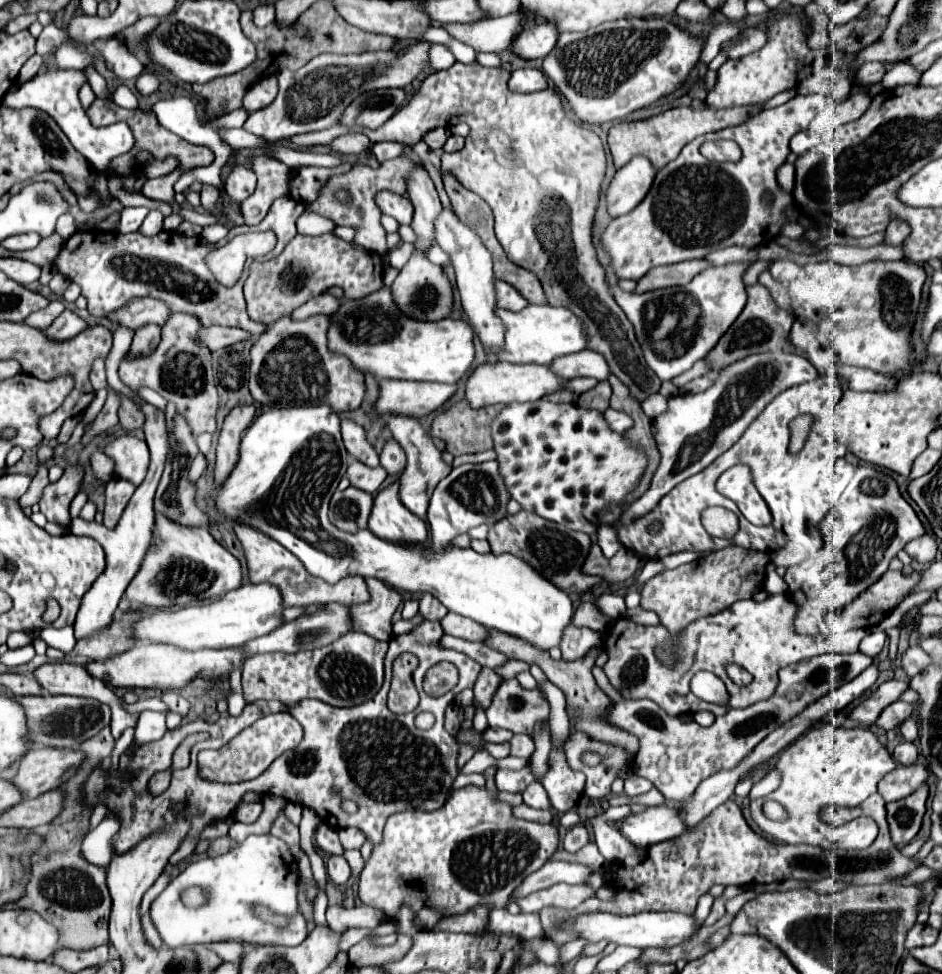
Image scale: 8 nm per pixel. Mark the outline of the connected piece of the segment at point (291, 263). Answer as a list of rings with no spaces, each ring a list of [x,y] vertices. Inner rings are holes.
[[[297,234],[277,258],[251,264],[245,280],[247,314],[253,322],[271,324],[279,316],[289,314],[307,300],[323,294],[331,286],[341,286],[347,300],[365,298],[383,288],[383,260],[379,256],[375,258],[371,252],[353,250],[349,242],[343,242],[333,234]]]

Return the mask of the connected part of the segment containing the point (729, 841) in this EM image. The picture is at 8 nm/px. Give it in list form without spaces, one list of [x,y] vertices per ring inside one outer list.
[[[873,794],[865,804],[857,808],[859,816],[869,816],[879,824],[879,836],[873,842],[873,846],[865,850],[825,850],[817,846],[805,846],[805,844],[773,844],[761,836],[757,836],[745,822],[741,808],[727,800],[719,808],[711,812],[709,818],[705,818],[699,828],[691,834],[681,834],[673,840],[653,844],[647,852],[647,858],[635,866],[613,866],[615,880],[611,880],[617,900],[615,902],[601,902],[593,896],[593,900],[587,900],[577,908],[573,914],[563,912],[557,908],[547,908],[541,914],[541,924],[545,930],[545,936],[553,940],[553,944],[561,946],[563,942],[573,942],[573,934],[555,930],[557,922],[569,920],[575,914],[587,914],[587,912],[613,912],[613,914],[639,914],[645,910],[653,912],[665,912],[665,910],[677,910],[677,912],[695,912],[697,900],[701,894],[705,894],[715,884],[735,884],[735,886],[753,886],[753,884],[771,884],[771,882],[783,882],[783,880],[823,880],[823,878],[841,878],[841,880],[853,880],[857,876],[857,884],[885,884],[899,880],[913,872],[917,866],[923,866],[923,862],[917,862],[909,856],[901,854],[901,848],[897,848],[889,836],[887,822],[881,822],[881,812],[885,812],[885,802],[879,798],[879,794]]]

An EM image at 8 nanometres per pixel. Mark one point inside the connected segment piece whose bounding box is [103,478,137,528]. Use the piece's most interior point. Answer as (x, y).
(119, 491)

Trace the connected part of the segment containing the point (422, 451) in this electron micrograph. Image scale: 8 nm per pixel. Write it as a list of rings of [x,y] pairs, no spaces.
[[[389,414],[387,416],[387,428],[391,430],[393,440],[405,450],[407,454],[407,468],[399,478],[399,498],[401,502],[413,512],[417,514],[421,520],[427,520],[427,506],[431,500],[431,494],[435,490],[435,486],[439,484],[441,478],[445,478],[451,472],[451,466],[447,466],[441,458],[441,450],[435,446],[433,436],[423,428],[423,424],[413,418],[413,416],[395,416]]]

